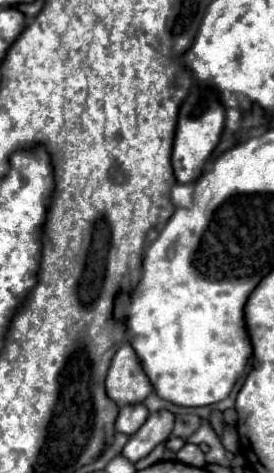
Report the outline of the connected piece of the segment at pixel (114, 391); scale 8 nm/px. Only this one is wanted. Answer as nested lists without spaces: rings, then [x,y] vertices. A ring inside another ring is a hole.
[[[124,344],[114,354],[106,376],[108,398],[122,408],[128,404],[142,404],[150,392],[152,386],[144,376],[134,350],[130,348],[130,344]]]

